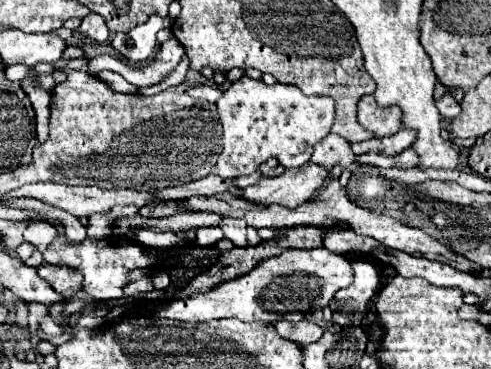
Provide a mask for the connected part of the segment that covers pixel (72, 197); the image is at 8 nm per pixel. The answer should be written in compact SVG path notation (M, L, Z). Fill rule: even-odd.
M50 181L44 183L34 183L34 185L24 185L22 187L22 197L32 197L38 199L46 205L52 207L60 207L76 217L88 217L92 213L108 213L114 205L136 205L136 207L144 207L144 205L152 205L154 199L150 193L138 193L132 189L98 189L98 187L70 187L70 185L56 185Z

